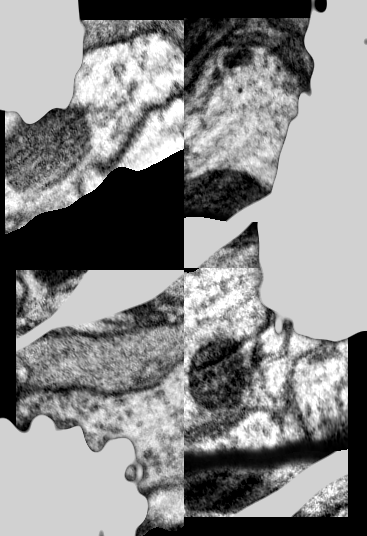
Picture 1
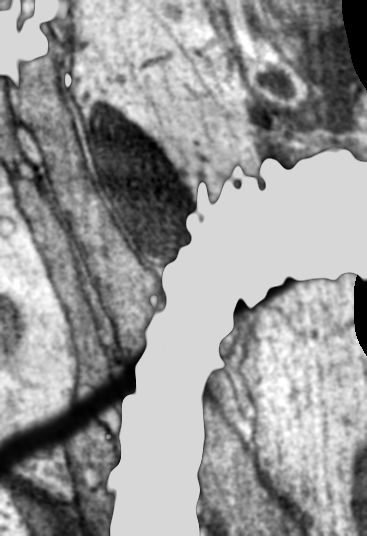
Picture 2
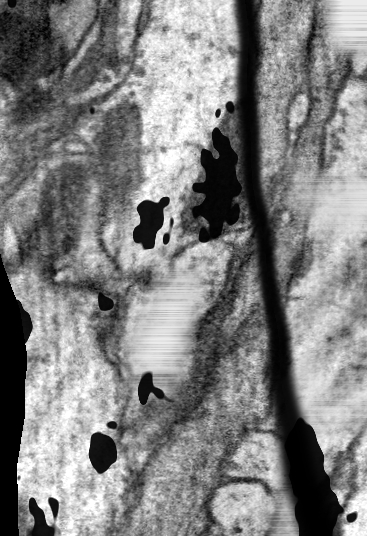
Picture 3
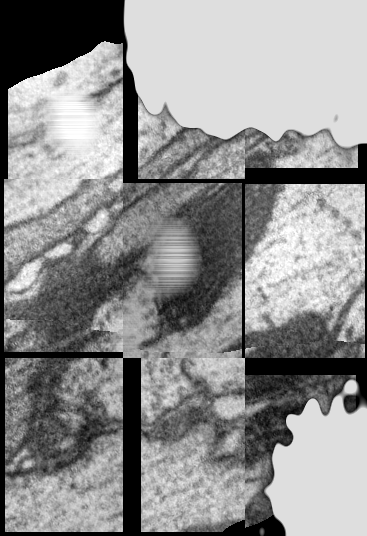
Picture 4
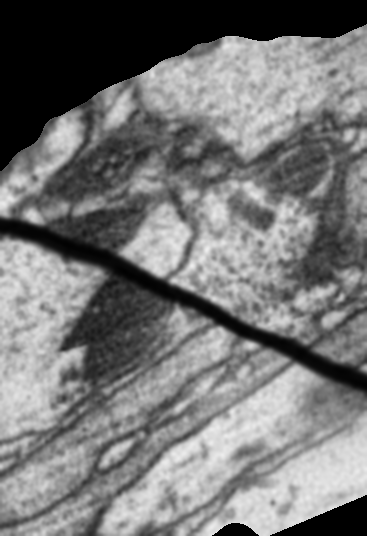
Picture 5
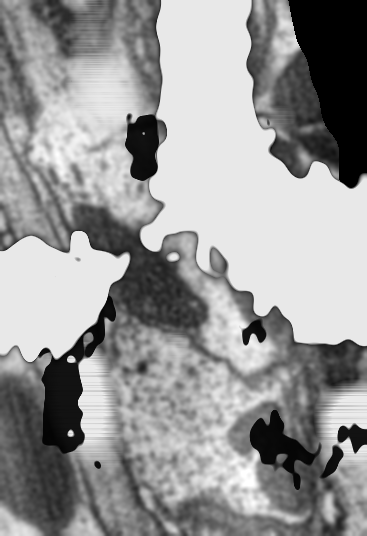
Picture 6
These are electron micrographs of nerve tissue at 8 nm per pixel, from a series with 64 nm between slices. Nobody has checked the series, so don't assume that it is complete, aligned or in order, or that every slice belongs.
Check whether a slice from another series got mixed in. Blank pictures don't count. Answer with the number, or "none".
none

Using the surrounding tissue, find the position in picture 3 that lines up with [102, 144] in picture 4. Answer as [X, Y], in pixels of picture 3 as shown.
[342, 239]

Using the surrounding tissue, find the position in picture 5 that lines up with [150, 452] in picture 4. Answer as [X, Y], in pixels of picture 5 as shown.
[229, 146]

